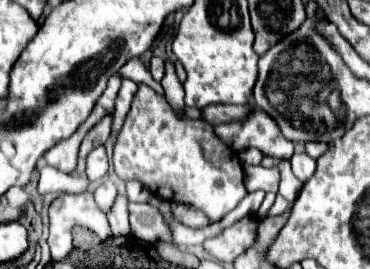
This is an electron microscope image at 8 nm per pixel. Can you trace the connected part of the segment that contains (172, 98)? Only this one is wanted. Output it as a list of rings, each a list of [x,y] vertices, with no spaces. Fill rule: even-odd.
[[[165,62],[165,78],[161,80],[161,86],[165,90],[165,100],[171,104],[171,108],[175,108],[175,112],[179,116],[183,116],[185,112],[185,102],[183,102],[183,86],[175,74],[175,68],[171,62]]]

